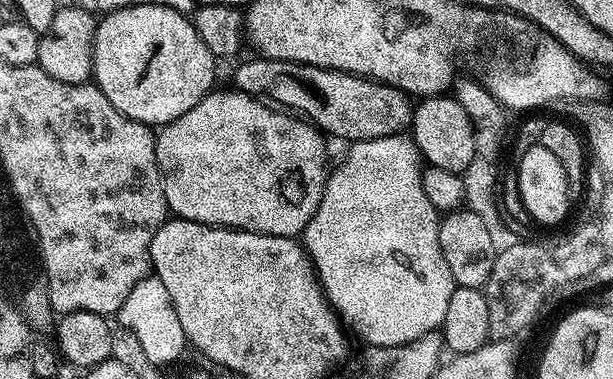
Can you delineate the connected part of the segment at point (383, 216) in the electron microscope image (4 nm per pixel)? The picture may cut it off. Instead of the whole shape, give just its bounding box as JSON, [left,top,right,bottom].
[301,133,457,347]

